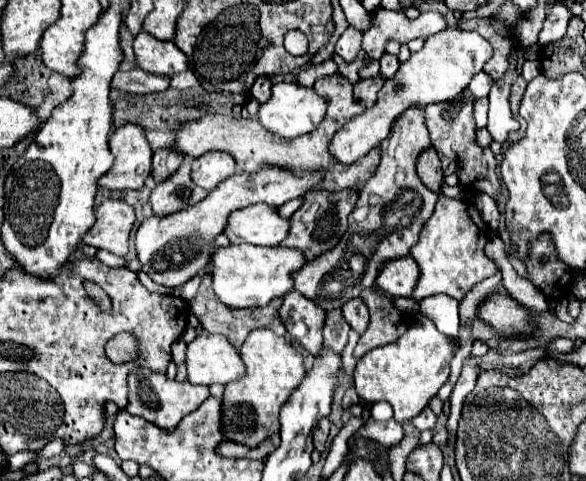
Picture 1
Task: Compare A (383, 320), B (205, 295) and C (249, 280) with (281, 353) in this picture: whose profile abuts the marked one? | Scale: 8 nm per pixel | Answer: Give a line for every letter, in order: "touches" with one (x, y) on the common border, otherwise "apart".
A: apart
B: touches (262, 328)
C: apart

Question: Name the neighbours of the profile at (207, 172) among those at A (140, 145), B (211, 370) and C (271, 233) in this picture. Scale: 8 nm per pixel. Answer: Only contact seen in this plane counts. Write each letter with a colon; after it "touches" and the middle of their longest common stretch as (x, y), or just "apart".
A: apart
B: apart
C: apart

